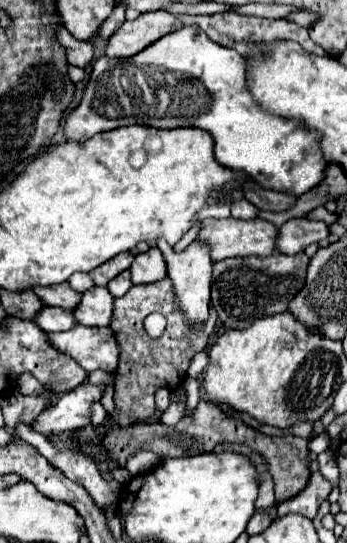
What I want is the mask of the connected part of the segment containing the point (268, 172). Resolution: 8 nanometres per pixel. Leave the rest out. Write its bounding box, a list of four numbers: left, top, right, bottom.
[65,26,327,198]

